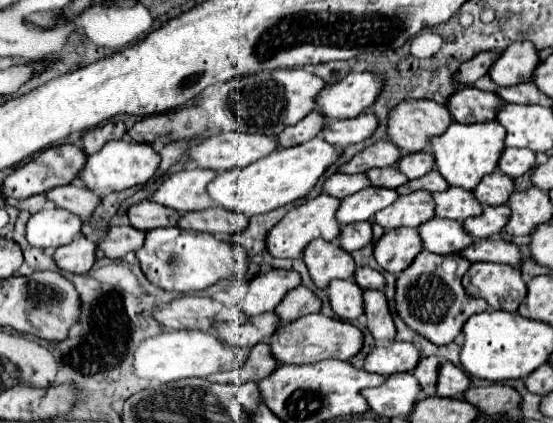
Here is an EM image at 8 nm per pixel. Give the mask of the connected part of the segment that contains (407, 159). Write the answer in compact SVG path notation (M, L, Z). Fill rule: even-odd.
M418 151L418 153L406 153L400 157L400 161L396 163L396 169L400 173L404 173L408 179L416 179L422 177L424 173L432 171L432 155L428 151Z

